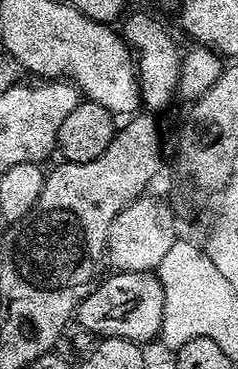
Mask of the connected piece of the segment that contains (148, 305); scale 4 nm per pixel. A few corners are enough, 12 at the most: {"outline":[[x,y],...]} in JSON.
{"outline":[[113,271],[76,305],[96,338],[157,339],[166,298],[155,271]]}

